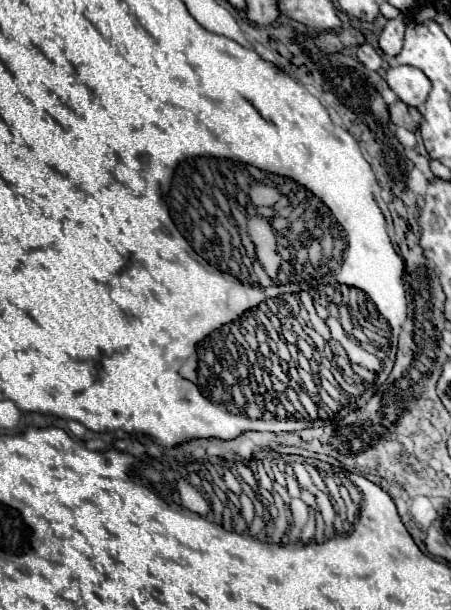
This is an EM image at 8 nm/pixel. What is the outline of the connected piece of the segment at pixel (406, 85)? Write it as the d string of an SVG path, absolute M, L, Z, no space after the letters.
M410 65L390 67L386 71L386 83L396 97L410 107L420 107L430 93L430 79Z

